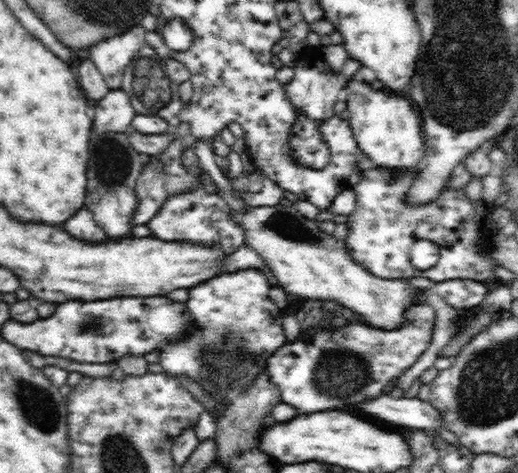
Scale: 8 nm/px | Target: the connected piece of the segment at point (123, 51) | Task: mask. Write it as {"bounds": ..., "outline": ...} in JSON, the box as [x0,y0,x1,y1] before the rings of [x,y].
{"bounds":[89,25,146,91],"outline":[[[141,25],[134,26],[120,35],[106,38],[90,46],[89,57],[102,73],[110,91],[121,88],[126,67],[146,41],[144,35],[146,30]]]}

